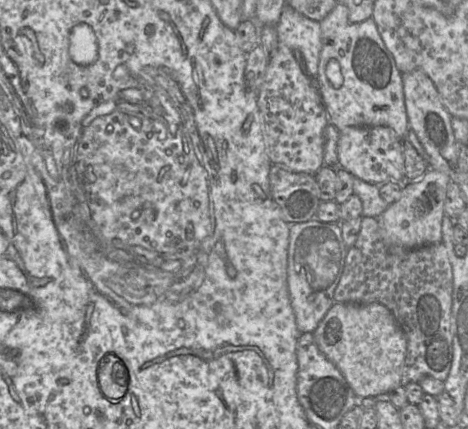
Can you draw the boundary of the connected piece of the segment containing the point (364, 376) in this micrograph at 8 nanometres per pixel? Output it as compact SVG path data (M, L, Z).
M334 303L312 334L320 352L342 373L358 398L387 394L401 386L407 339L384 305Z

